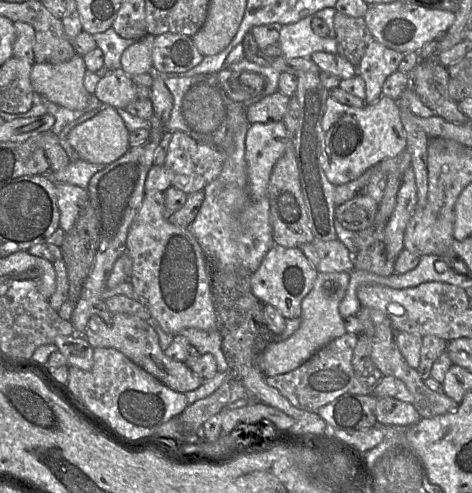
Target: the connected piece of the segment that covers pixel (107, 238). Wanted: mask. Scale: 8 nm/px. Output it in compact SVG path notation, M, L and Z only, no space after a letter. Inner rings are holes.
M153 72L153 83L150 87L154 116L150 120L149 137L140 145L130 147L127 152L116 161L106 165L95 173L88 184L89 202L93 206L98 220L100 243L95 255L92 269L84 283L81 298L76 303L71 314L70 322L77 335L83 335L87 322L91 316L97 315L106 324L112 323L112 314L102 299L106 289L106 282L114 263L126 252L126 242L129 228L136 217L145 197L145 181L148 172L154 165L154 156L165 132L165 124L170 118L173 108L173 97L164 83L161 73Z

